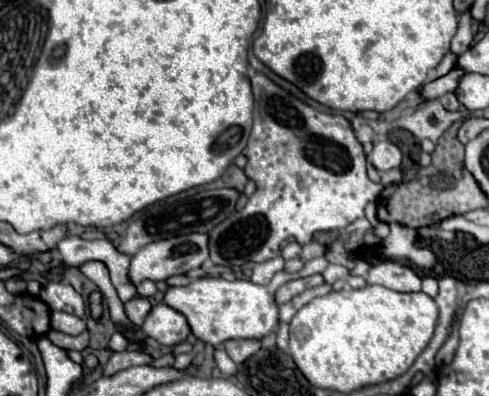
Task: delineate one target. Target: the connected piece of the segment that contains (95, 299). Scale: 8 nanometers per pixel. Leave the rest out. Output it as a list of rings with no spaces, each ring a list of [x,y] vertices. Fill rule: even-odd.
[[[93,291],[89,295],[89,311],[91,311],[93,319],[101,319],[101,315],[103,315],[103,295],[101,295],[101,291]]]

